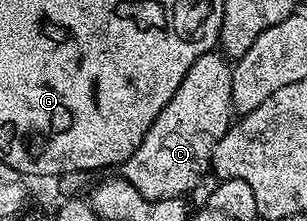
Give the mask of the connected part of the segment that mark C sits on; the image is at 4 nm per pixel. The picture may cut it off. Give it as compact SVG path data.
M218 51L205 53L188 69L183 83L179 84L175 95L167 102L162 112L148 129L147 135L121 166L121 176L132 184L141 196L149 201L184 197L195 188L203 175L209 172L215 144L226 134L233 122L233 97L231 80L233 79L232 63Z

